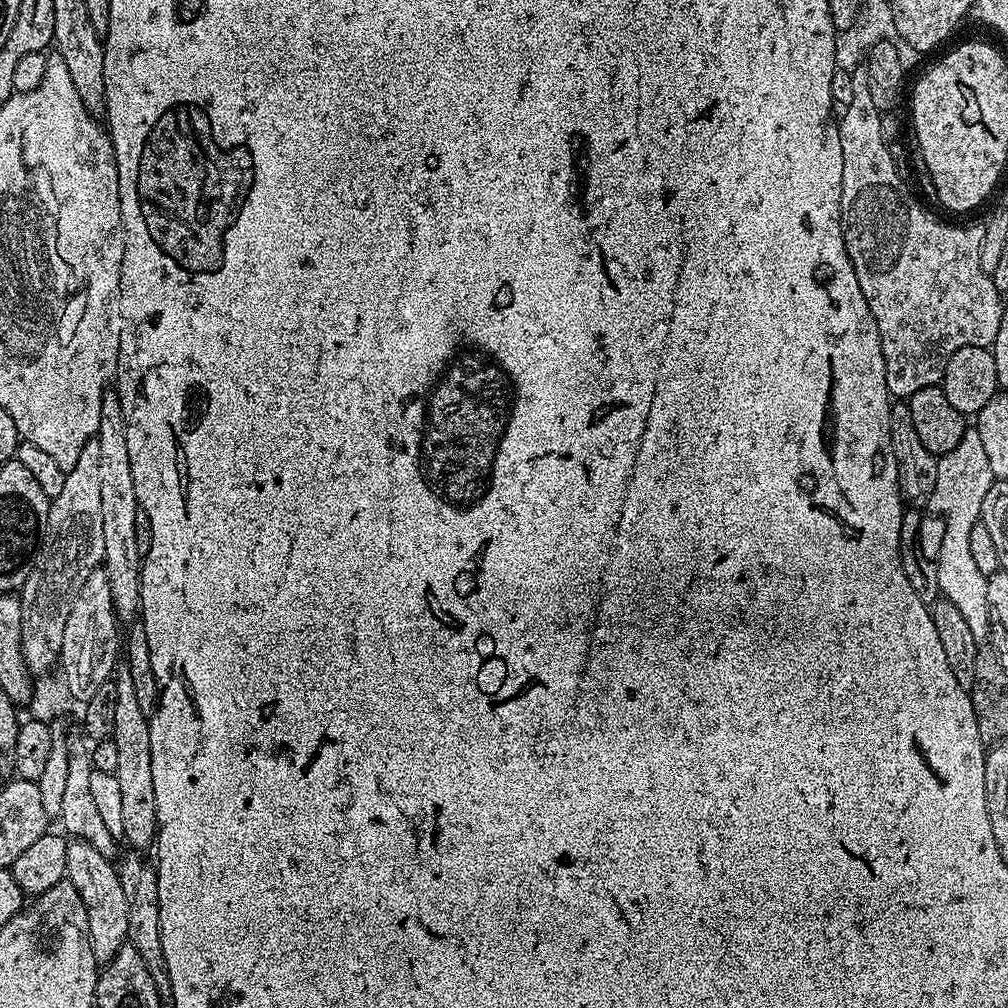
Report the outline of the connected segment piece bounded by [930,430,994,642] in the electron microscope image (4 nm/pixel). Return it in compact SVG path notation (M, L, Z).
M966 430L958 446L937 459L930 501L931 507L936 507L944 519L944 533L940 536L940 556L935 557L940 594L943 599L954 602L955 609L962 614L962 618L966 618L977 642L989 639L990 606L986 602L988 577L982 574L982 570L978 570L974 557L970 555L970 530L974 530L980 519L982 498L985 498L993 481L990 458L986 458L982 438L975 430Z

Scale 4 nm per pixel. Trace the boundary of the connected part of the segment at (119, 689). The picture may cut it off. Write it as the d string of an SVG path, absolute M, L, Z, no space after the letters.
M126 666L117 667L114 673L116 696L112 699L112 730L110 738L118 749L118 770L115 772L122 797L122 837L129 849L151 849L156 843L158 810L154 807L154 777L150 774L150 730L149 713L138 706L138 697L134 695L134 682Z

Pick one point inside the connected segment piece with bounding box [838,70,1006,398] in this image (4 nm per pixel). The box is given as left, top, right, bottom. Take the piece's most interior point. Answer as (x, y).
(922, 278)

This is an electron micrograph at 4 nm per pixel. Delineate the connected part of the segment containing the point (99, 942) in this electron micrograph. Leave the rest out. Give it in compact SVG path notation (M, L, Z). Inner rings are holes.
M72 838L68 840L68 849L66 850L66 879L72 883L74 890L78 890L78 894L86 906L86 922L90 930L90 950L94 950L97 965L106 965L114 958L114 954L118 954L118 950L128 939L126 897L122 894L122 882L118 882L116 864L109 857L98 854L98 850L94 850L94 846L90 846L84 840Z

